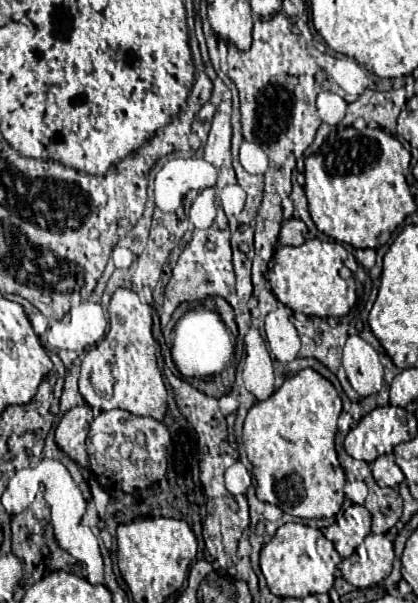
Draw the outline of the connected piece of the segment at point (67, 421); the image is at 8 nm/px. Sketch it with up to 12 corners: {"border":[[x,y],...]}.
{"border":[[92,409],[63,414],[55,440],[81,468],[87,466],[85,438]]}

